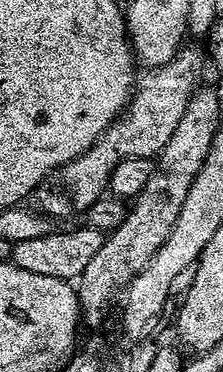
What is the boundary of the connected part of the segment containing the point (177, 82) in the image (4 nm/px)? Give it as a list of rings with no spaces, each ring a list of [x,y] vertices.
[[[186,45],[176,57],[172,57],[170,63],[145,73],[147,75],[137,76],[136,90],[131,94],[128,109],[123,110],[108,130],[80,157],[60,165],[44,176],[40,184],[42,215],[54,221],[70,219],[73,215],[85,216],[93,203],[107,194],[110,174],[119,161],[131,157],[150,159],[164,149],[180,117],[184,117],[188,101],[203,82],[202,55],[196,48]]]

